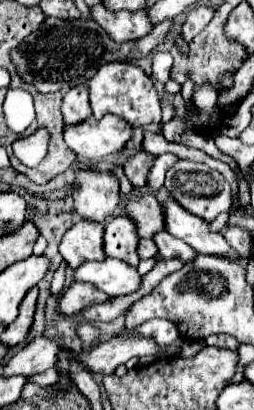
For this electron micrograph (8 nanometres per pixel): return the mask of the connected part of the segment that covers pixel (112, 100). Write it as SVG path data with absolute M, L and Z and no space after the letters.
M106 63L106 67L100 67L96 75L88 83L90 89L90 107L96 119L100 119L106 113L122 117L132 127L160 123L162 107L160 97L154 89L152 79L134 63Z

